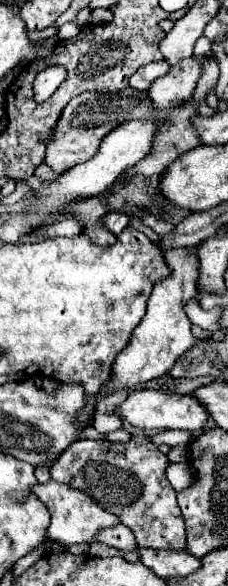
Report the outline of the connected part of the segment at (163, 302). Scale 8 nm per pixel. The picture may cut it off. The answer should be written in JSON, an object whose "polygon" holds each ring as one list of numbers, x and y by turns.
{"polygon":[[197,246,167,250,165,262,171,272,167,278,155,282,155,288,147,302,147,314,141,320,141,324,135,328,127,344,129,348,119,352,119,356,115,358,115,366,113,366,115,372,105,394,119,388,133,390,145,384,147,380,163,376,175,364,175,360,195,344,195,338,191,334,191,322,187,320,187,314,185,314,185,304,197,296,197,282,199,282]]}

